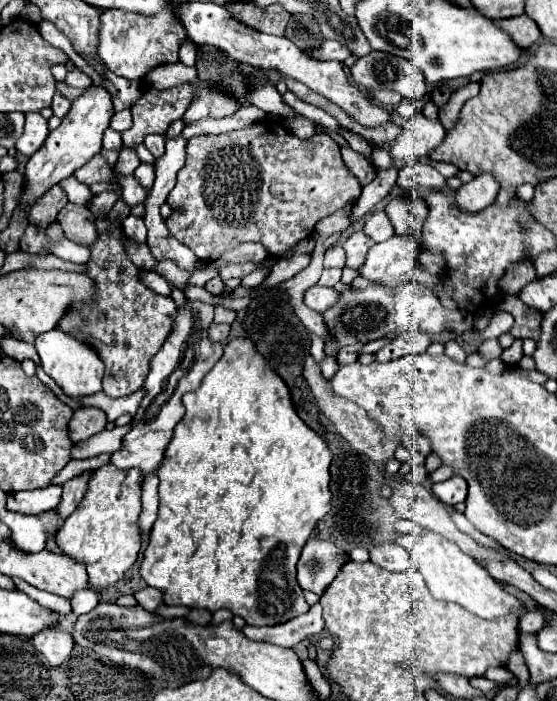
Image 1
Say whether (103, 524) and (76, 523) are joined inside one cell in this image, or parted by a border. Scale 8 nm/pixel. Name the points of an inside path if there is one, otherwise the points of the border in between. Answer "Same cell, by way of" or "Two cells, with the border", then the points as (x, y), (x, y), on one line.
Same cell, by way of (84, 513)

